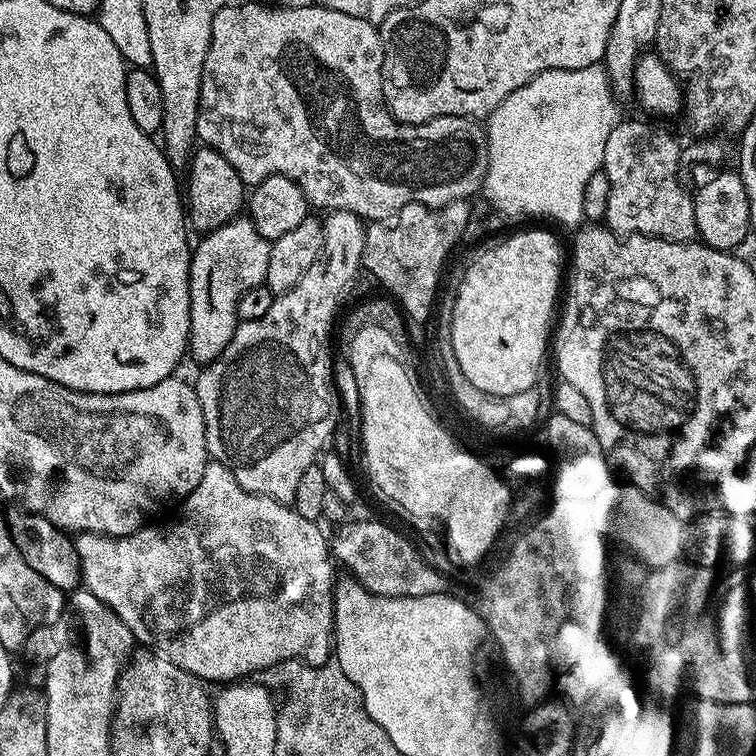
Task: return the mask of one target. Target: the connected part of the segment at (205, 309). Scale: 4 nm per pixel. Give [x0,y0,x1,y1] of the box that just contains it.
[188,218,272,365]

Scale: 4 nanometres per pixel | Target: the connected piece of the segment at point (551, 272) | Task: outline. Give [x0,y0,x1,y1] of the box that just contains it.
[450,228,561,396]

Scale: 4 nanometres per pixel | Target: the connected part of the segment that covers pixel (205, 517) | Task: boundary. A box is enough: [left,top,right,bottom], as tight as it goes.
[75,462,334,682]

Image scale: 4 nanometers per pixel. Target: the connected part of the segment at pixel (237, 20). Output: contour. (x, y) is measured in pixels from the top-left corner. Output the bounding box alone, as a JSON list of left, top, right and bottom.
[196,2,488,222]

